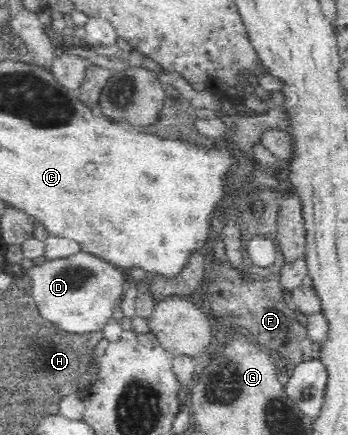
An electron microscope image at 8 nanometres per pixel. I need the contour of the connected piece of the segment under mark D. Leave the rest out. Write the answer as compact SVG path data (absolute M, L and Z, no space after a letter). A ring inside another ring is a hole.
M84 251L67 258L58 258L41 266L25 270L32 283L31 295L39 313L62 330L74 334L94 332L99 334L103 326L112 319L114 308L120 305L124 294L126 271Z

